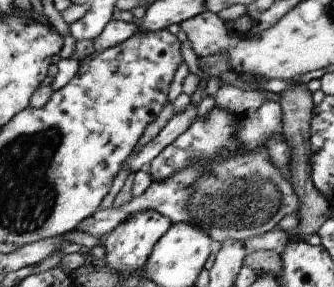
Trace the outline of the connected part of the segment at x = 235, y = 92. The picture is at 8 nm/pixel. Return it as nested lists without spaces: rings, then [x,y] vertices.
[[[226,84],[219,87],[213,97],[214,106],[226,109],[226,111],[236,115],[257,109],[266,99],[280,103],[279,95],[276,93],[261,90],[242,90]]]

